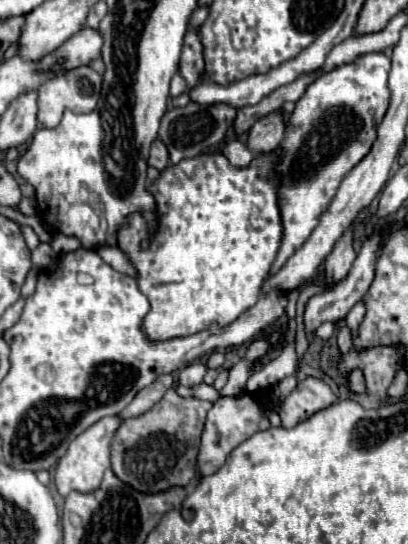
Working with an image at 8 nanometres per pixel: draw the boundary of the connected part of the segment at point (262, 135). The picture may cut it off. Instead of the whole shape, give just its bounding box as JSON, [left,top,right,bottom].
[248,111,284,155]

